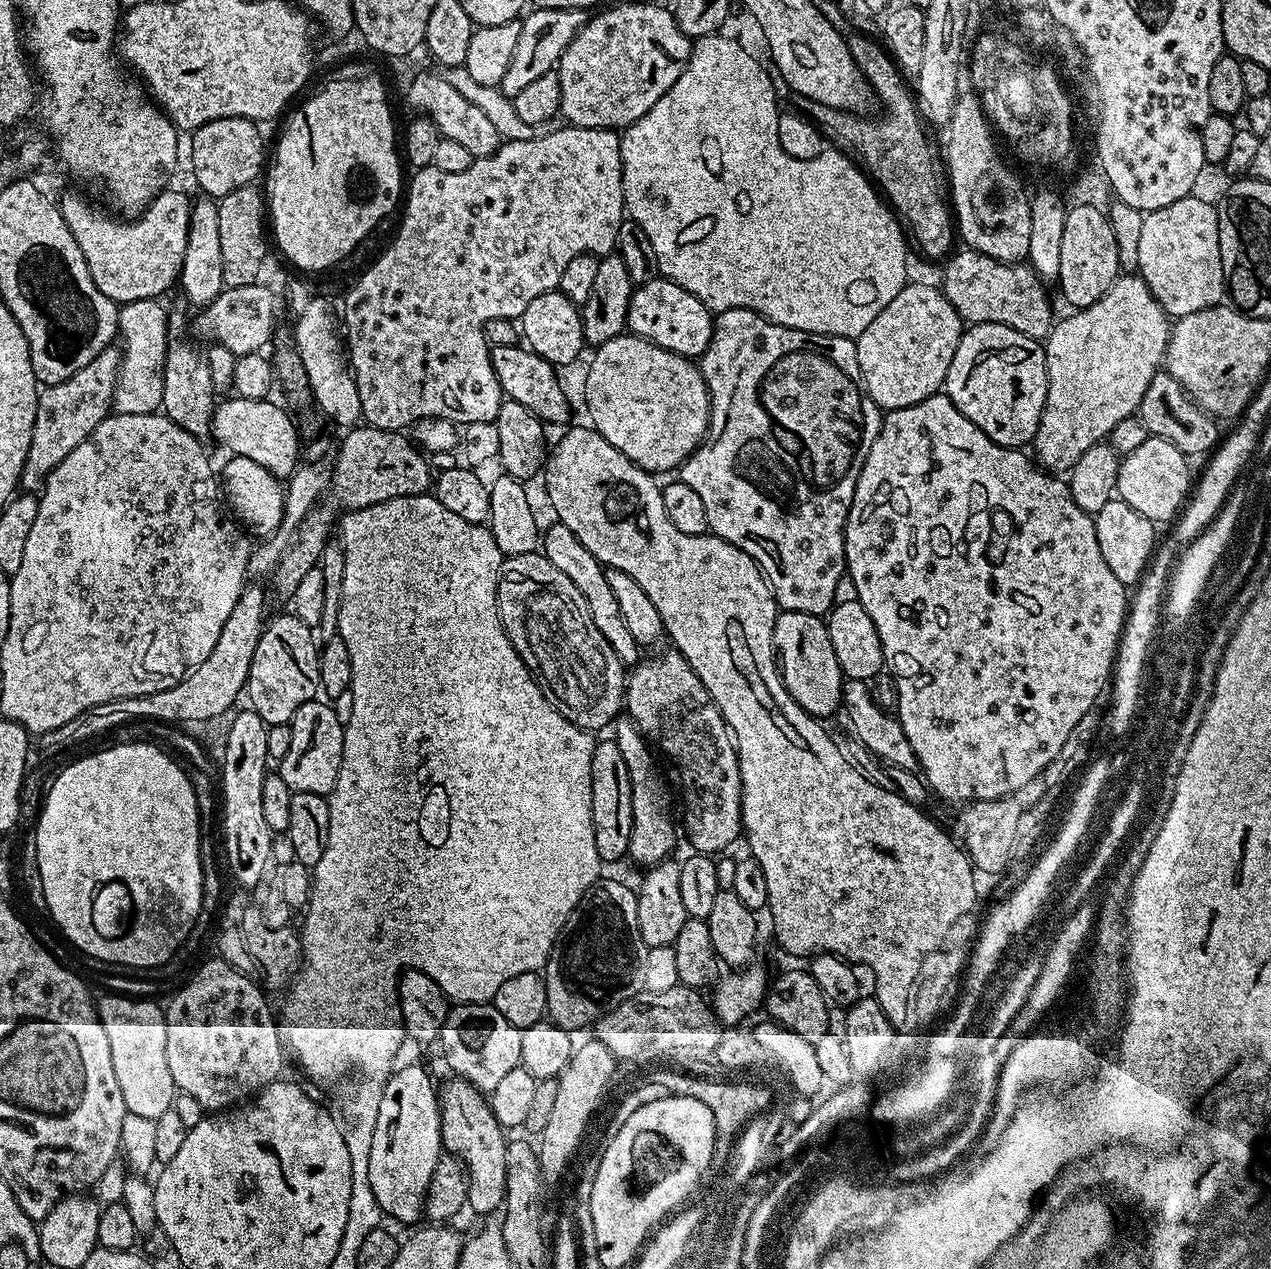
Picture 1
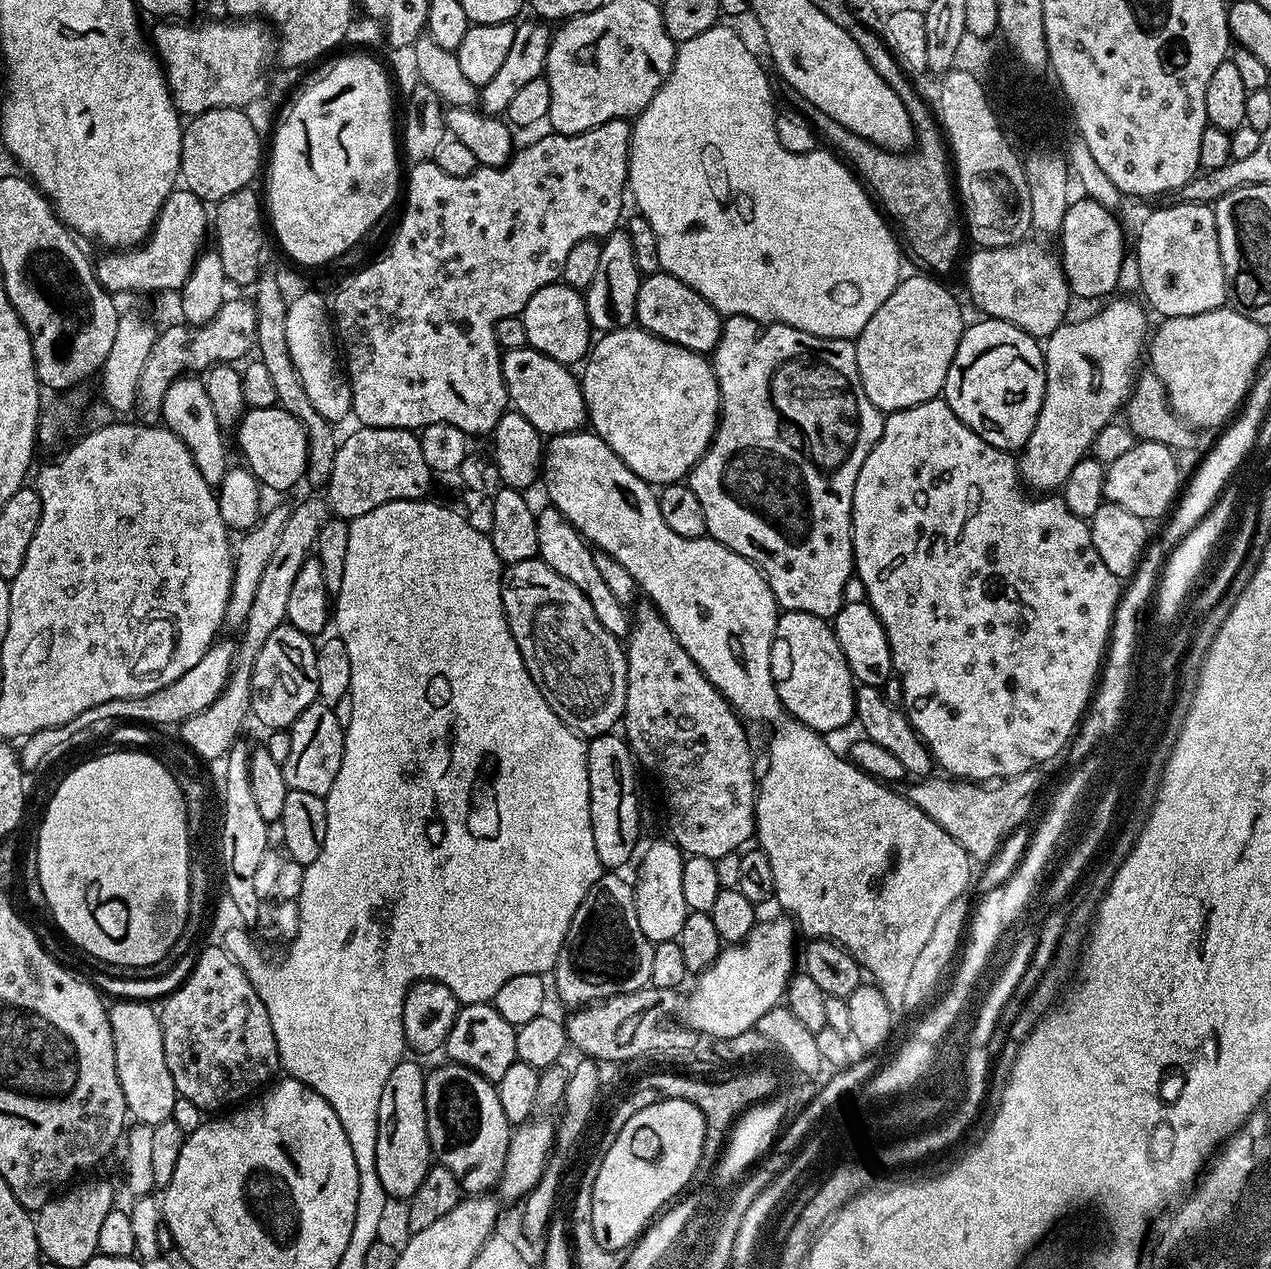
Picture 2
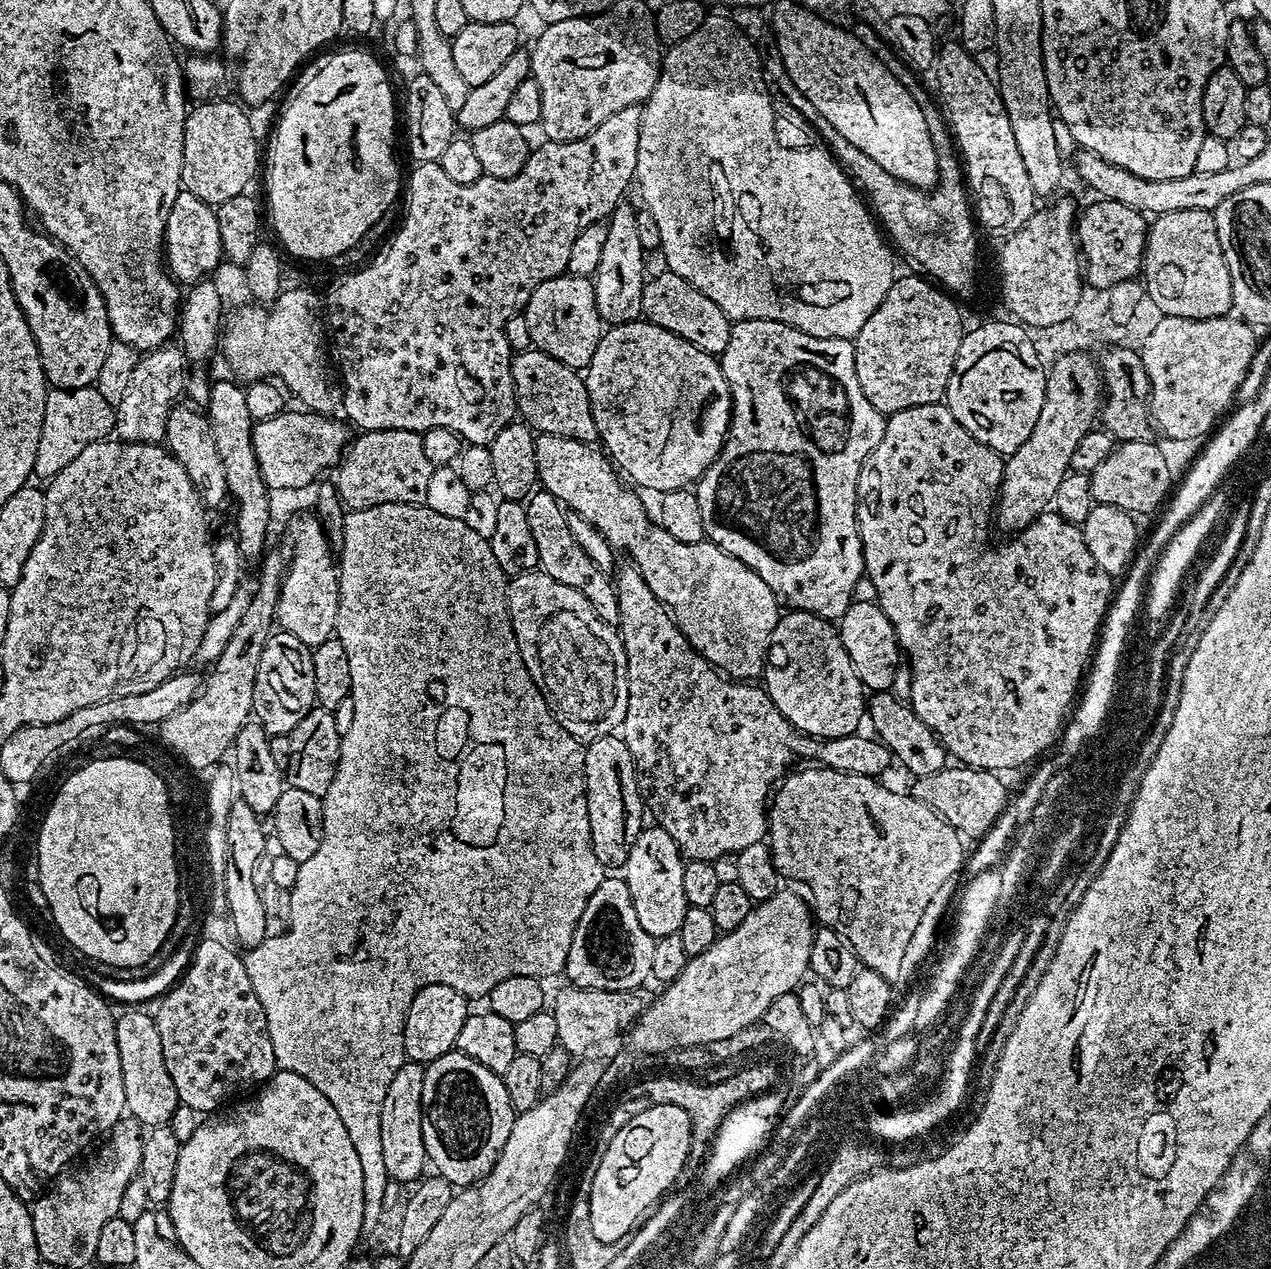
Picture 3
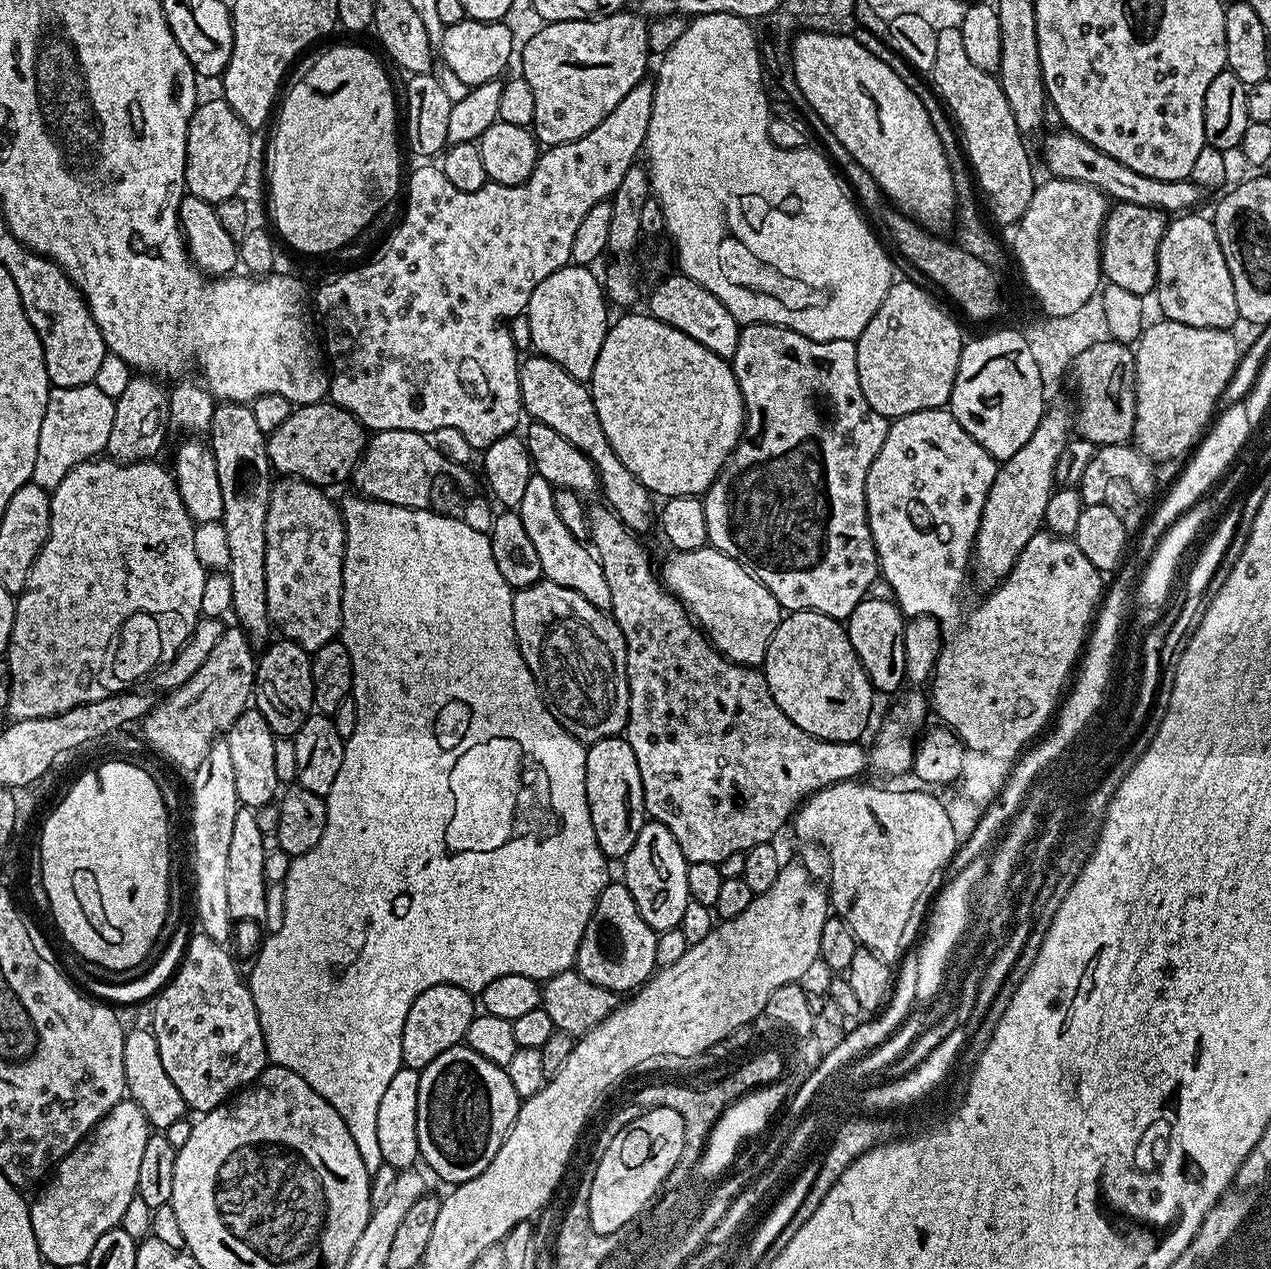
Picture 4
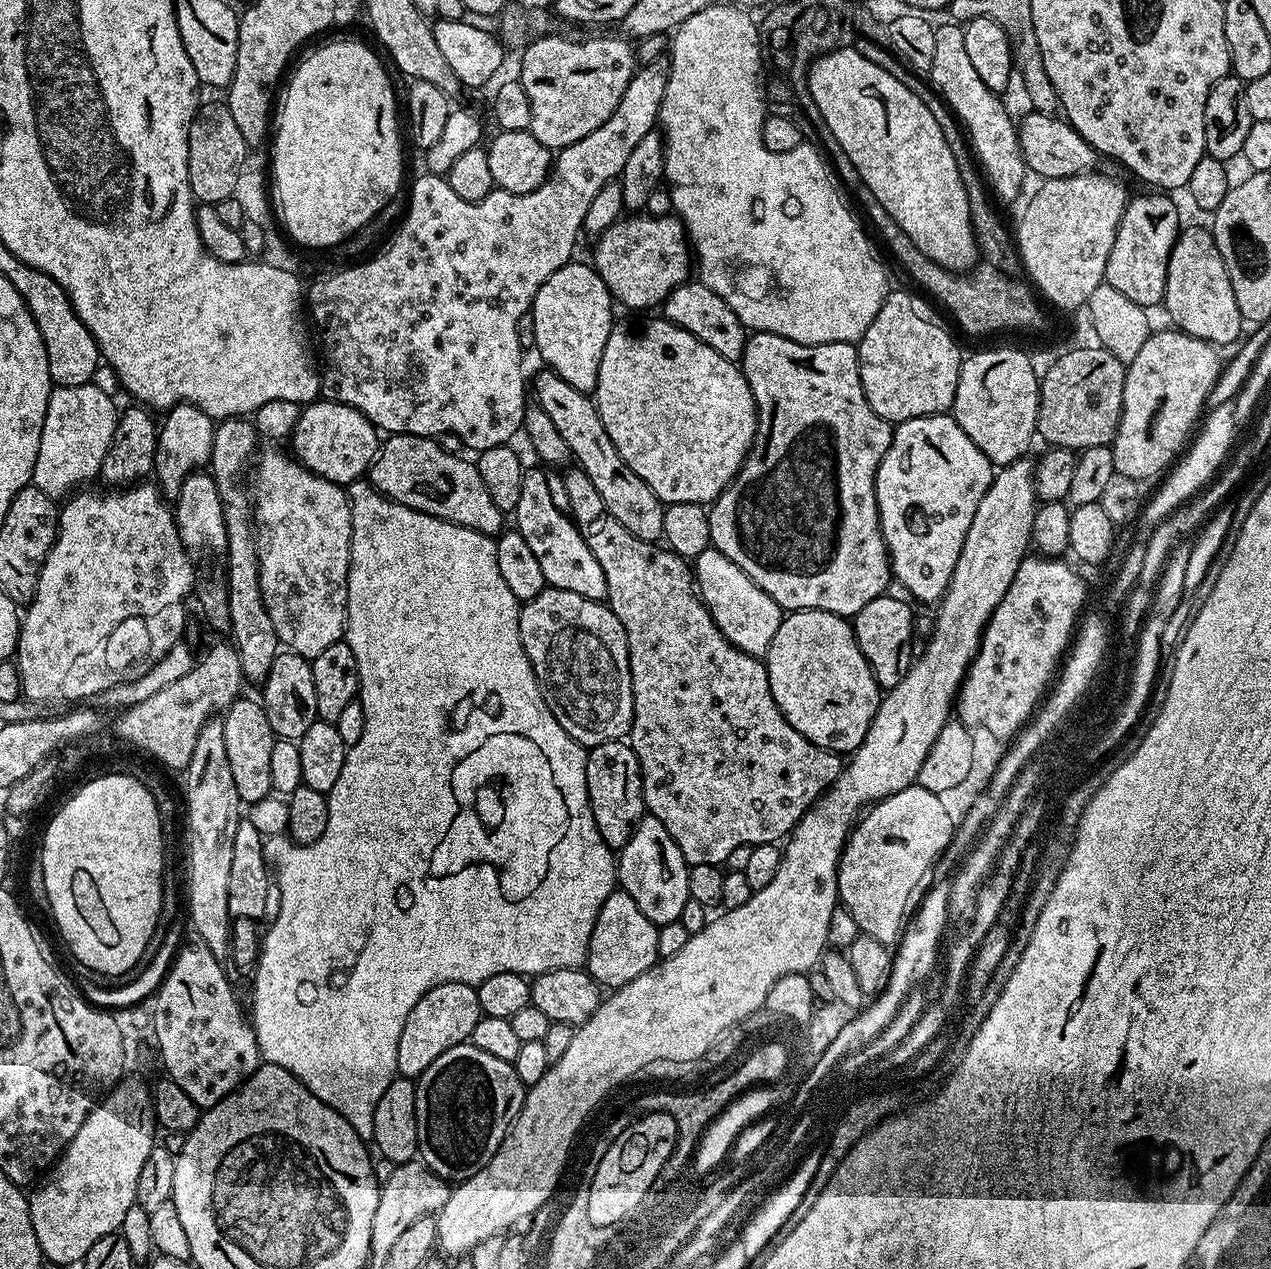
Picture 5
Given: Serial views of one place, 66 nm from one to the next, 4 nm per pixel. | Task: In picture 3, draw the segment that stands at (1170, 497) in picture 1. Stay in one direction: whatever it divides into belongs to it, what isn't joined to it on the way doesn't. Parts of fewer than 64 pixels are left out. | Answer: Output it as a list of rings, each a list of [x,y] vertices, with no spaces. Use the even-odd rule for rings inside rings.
[[[1125,440],[1117,443],[1110,458],[1100,463],[1090,475],[1095,503],[1118,506],[1133,514],[1152,512],[1156,507],[1159,509],[1169,499],[1174,484],[1163,450],[1152,440]]]

